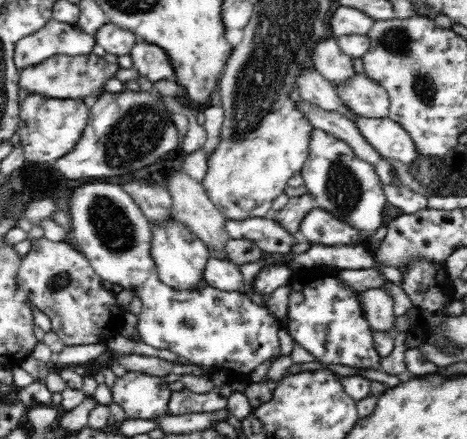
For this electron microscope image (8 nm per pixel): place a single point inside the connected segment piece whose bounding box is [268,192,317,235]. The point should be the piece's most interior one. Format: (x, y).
(290, 217)

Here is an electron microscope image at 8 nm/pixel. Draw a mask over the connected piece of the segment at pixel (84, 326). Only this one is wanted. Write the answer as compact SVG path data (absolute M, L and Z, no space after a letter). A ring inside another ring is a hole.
M40 237L33 241L31 250L21 258L20 268L16 272L16 282L18 283L19 290L24 290L26 297L30 300L38 310L41 310L46 316L50 317L51 330L62 339L65 346L78 346L82 344L96 344L97 342L103 343L111 338L114 338L122 330L124 326L124 313L126 312L124 307L119 306L116 301L116 293L111 289L103 287L104 280L96 274L96 271L92 268L90 261L86 258L86 255L81 254L78 250L75 250L70 244L65 241L52 242L45 237Z

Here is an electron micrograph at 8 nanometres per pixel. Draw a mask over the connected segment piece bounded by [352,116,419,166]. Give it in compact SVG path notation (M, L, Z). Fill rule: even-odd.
M355 116L352 122L354 122L354 125L360 131L360 135L365 139L365 142L374 148L382 158L398 160L410 166L419 156L415 150L412 138L410 138L406 130L402 129L402 126L398 125L398 122L388 117L367 118L358 116Z

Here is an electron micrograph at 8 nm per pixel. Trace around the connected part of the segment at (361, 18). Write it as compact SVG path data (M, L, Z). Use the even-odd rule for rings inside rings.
M340 5L330 18L330 36L337 39L344 35L366 35L373 18L361 10Z

